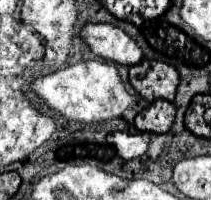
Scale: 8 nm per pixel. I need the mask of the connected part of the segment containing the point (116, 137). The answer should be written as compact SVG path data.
M115 130L111 134L107 134L107 142L117 150L117 154L123 160L131 160L141 156L147 150L149 144L149 132L137 132L137 134L127 134L121 130Z

